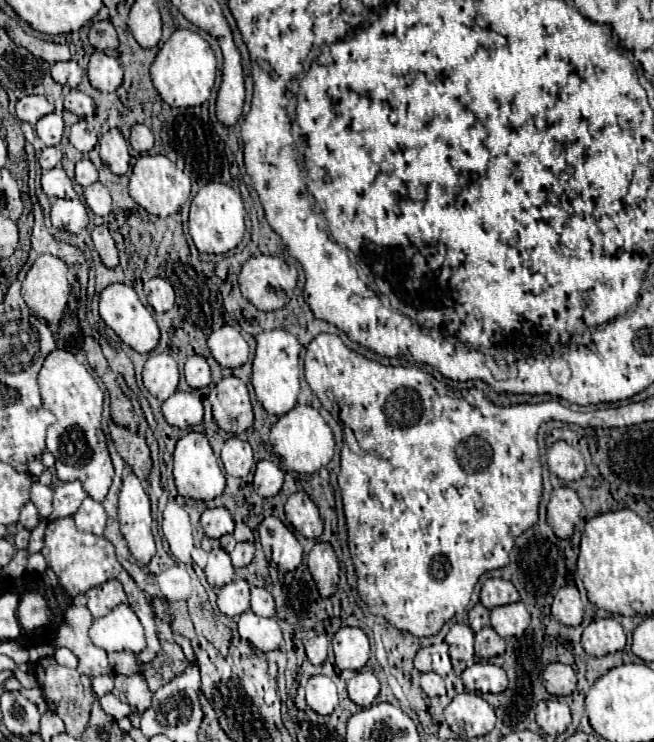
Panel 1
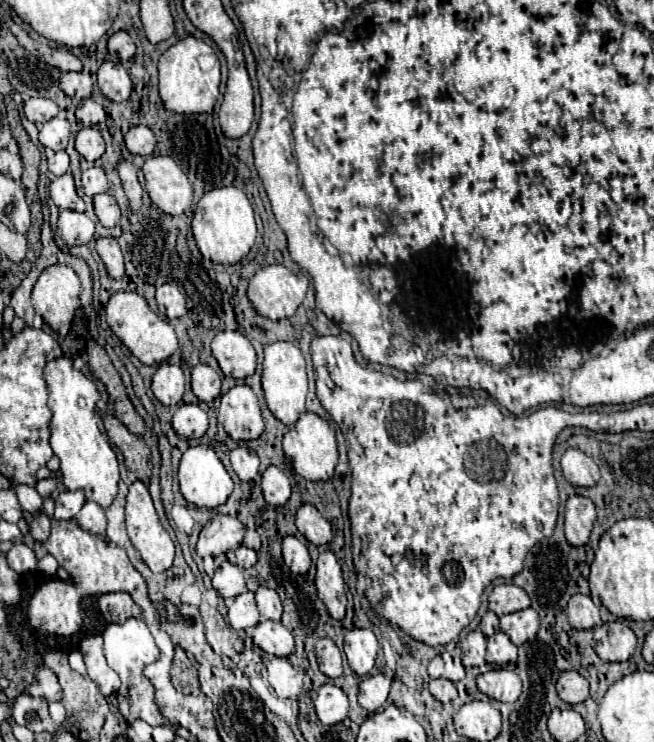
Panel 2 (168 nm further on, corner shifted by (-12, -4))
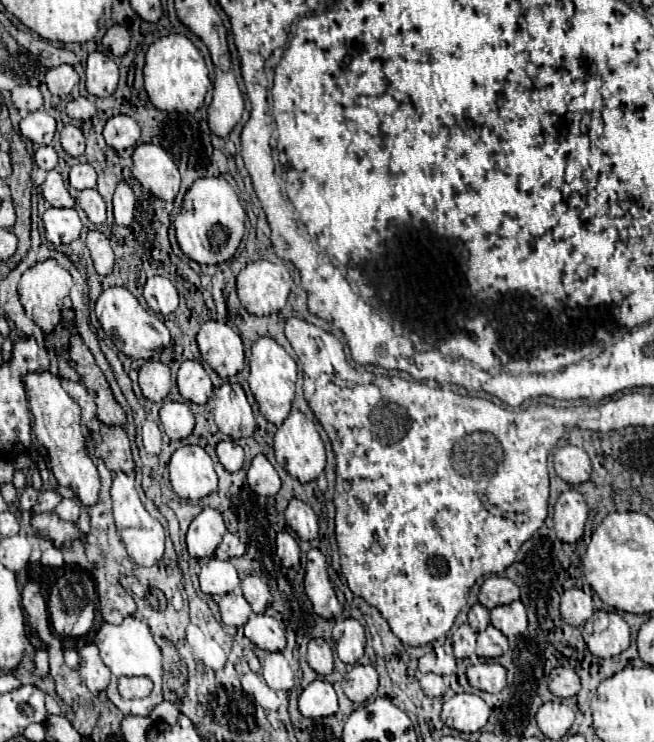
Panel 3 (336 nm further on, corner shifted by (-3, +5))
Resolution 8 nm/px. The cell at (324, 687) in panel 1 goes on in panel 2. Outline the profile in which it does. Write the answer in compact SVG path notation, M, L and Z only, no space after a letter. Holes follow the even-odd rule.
M324 684L318 690L318 696L314 700L314 708L318 714L318 720L326 726L338 724L348 714L348 696L334 684Z

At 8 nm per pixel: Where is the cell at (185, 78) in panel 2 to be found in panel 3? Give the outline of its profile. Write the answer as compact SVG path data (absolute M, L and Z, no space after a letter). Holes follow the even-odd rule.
M171 33L167 37L157 39L145 57L145 91L149 101L159 111L177 111L177 113L195 113L205 99L209 87L209 71L201 51L193 45L193 41L181 33Z

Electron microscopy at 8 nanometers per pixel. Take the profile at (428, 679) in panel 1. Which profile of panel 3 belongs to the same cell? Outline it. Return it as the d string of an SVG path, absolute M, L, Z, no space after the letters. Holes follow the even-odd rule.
M425 673L425 675L421 675L421 677L419 677L419 683L421 683L421 687L423 687L423 691L425 691L427 697L443 697L445 691L449 689L447 683L443 681L443 677L439 677L439 675L435 675L435 673Z

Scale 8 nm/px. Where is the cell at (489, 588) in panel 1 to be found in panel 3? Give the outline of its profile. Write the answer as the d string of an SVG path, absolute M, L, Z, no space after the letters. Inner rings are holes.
M489 577L485 579L479 591L479 603L485 605L487 609L507 605L517 599L519 599L519 587L507 577Z

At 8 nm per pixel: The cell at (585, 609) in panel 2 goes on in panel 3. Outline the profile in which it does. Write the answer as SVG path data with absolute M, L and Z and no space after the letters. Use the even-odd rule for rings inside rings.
M573 587L561 595L561 615L569 625L585 625L587 619L595 613L591 595Z

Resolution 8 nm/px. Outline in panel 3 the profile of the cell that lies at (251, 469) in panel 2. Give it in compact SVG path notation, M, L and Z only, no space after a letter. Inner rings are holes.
M221 441L217 445L217 457L227 471L239 471L243 467L243 447L235 441Z

